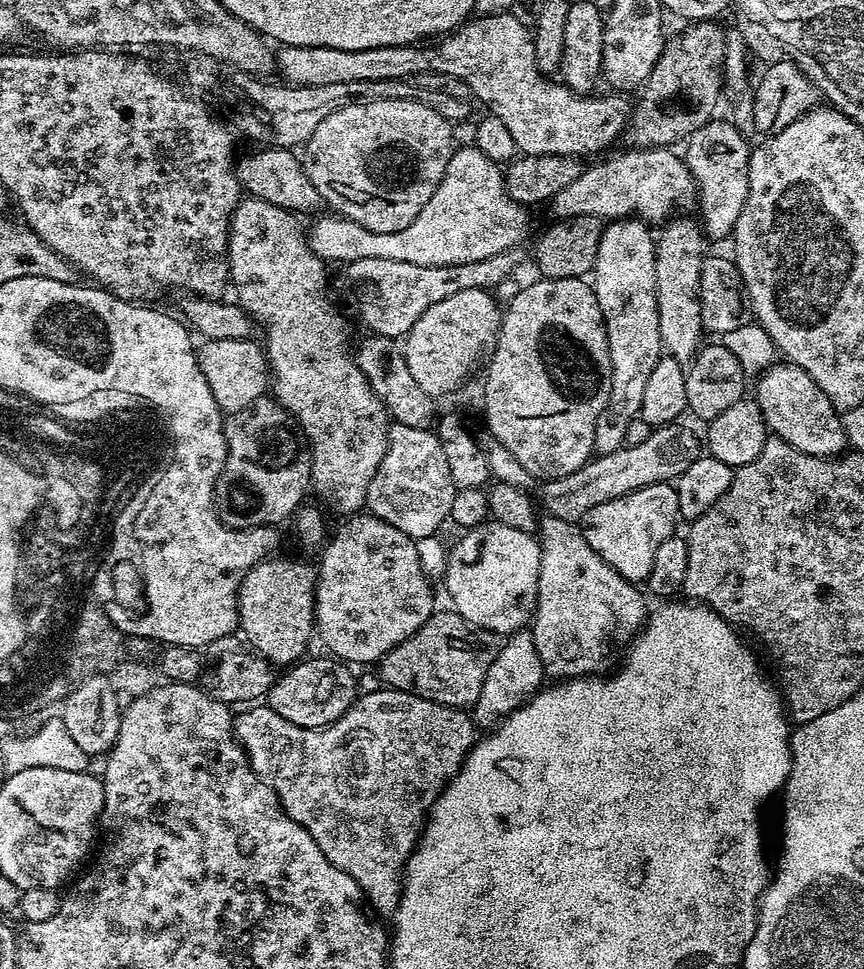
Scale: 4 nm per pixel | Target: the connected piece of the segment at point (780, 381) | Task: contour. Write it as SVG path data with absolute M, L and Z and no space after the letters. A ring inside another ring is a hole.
M777 362L772 367L765 368L763 372L759 373L757 380L760 381L756 384L754 399L756 405L762 410L769 433L790 442L790 446L802 450L802 454L835 458L845 451L848 436L844 432L841 413L832 407L832 403L828 401L826 394L822 394L822 390L814 382L814 378L810 378L810 374L806 374L806 370L802 370L797 364L791 362Z

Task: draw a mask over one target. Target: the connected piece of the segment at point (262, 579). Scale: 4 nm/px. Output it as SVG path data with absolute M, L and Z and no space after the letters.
M265 558L259 564L255 564L249 572L245 572L240 581L238 593L238 607L240 610L239 627L244 628L243 635L249 644L260 655L271 660L273 665L291 666L305 655L304 652L314 640L314 629L318 624L318 572L315 567L308 564L295 564L292 560L276 560L277 558Z

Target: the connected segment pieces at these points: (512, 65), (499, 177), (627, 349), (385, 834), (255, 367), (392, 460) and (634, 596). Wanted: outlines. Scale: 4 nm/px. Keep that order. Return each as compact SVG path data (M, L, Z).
M505 10L502 12L493 12L491 14L480 14L475 18L469 19L467 22L460 25L459 28L447 33L433 48L420 48L424 46L417 46L416 44L399 44L398 46L374 46L370 50L338 50L334 46L294 46L289 44L281 47L278 52L278 72L289 85L292 86L330 86L333 82L382 82L383 80L407 80L409 78L419 78L423 72L441 72L442 74L454 74L454 78L462 78L462 82L468 87L469 93L474 97L477 96L482 103L488 107L487 111L491 115L502 118L510 129L510 134L514 137L517 149L525 156L574 156L577 158L585 158L584 156L595 157L597 154L604 154L609 151L608 147L615 142L616 139L625 135L628 122L630 119L630 104L627 104L625 97L620 94L608 94L603 100L597 94L581 94L579 92L572 92L562 82L557 82L552 78L545 78L538 70L538 62L534 58L534 42L532 41L533 33L519 20L518 17L512 16L511 11Z
M475 146L457 147L446 166L446 174L442 174L442 182L438 182L438 190L430 194L430 202L426 202L426 206L418 210L418 218L414 218L414 222L410 222L406 230L378 234L339 214L327 214L328 216L321 215L316 218L321 220L313 222L310 243L324 261L340 260L341 265L354 262L358 258L394 258L397 262L414 262L418 266L450 266L511 253L511 248L518 247L528 236L528 212L525 205L510 198L504 185L501 165L486 158L486 154L482 154Z
M639 218L614 220L604 225L604 233L598 242L598 258L590 273L592 293L598 298L602 318L606 326L606 338L610 346L610 398L598 414L598 426L594 426L594 452L596 456L614 454L614 450L625 447L626 429L630 422L640 415L642 397L646 391L646 382L654 366L660 361L662 345L659 336L658 298L655 294L656 243L653 229Z
M380 686L377 692L368 692L365 696L363 693L352 708L346 710L346 714L342 714L342 718L338 718L333 724L327 724L322 729L294 726L294 722L288 722L286 718L282 718L282 714L278 714L267 706L248 706L241 712L244 713L241 716L239 713L234 720L234 735L247 752L248 760L254 771L270 781L272 789L280 797L280 805L284 808L284 813L290 818L294 818L294 822L298 822L303 828L307 828L308 833L318 842L322 854L326 854L326 858L334 866L338 866L338 870L350 874L350 878L358 881L361 893L372 899L372 904L378 911L388 912L388 914L395 913L400 904L400 894L404 886L408 860L420 842L432 807L435 806L440 793L448 787L449 780L459 772L460 765L468 757L472 745L478 739L478 729L471 715L463 708L451 708L445 704L439 704L437 700L422 698L414 692L403 692L387 686Z
M252 338L247 340L210 340L203 345L204 349L202 347L199 349L200 369L218 402L221 413L240 412L246 406L250 406L250 402L254 402L269 391L270 365L268 358L265 349L261 345L259 348L254 341L255 339Z
M393 423L388 430L388 449L368 487L366 508L371 515L416 541L440 532L444 520L446 524L450 517L456 489L435 431Z
M548 516L546 522L541 523L538 529L542 551L538 570L536 611L530 621L534 646L538 646L538 658L542 658L544 671L552 678L575 678L603 673L607 669L604 668L608 664L607 656L615 650L616 644L623 645L631 641L644 627L645 593L640 593L636 589L639 587L633 581L622 578L618 570L602 562L602 558L598 558L598 554L590 550L590 542L586 542L583 531L575 523L553 516Z

